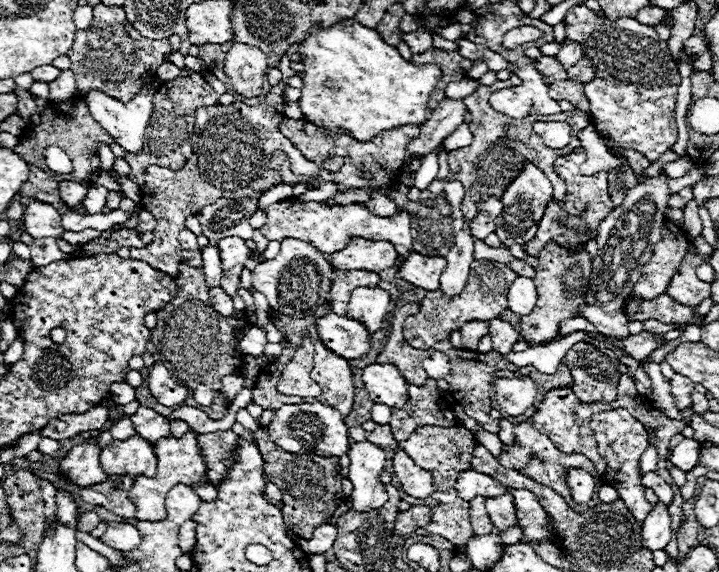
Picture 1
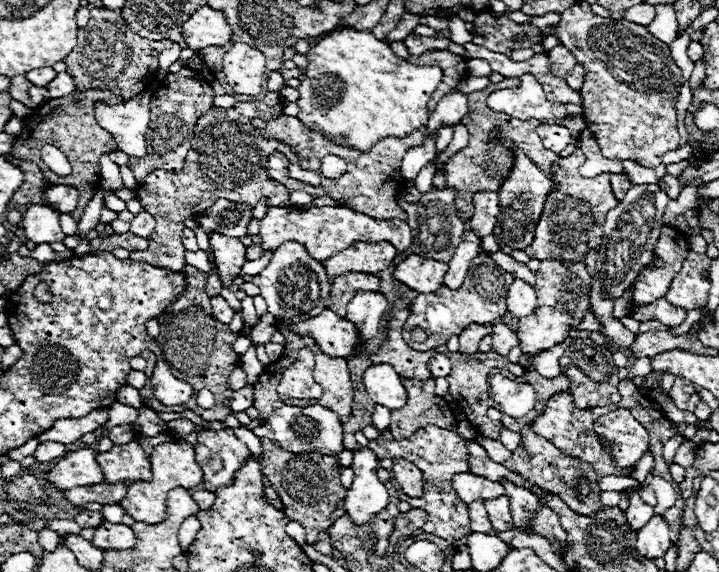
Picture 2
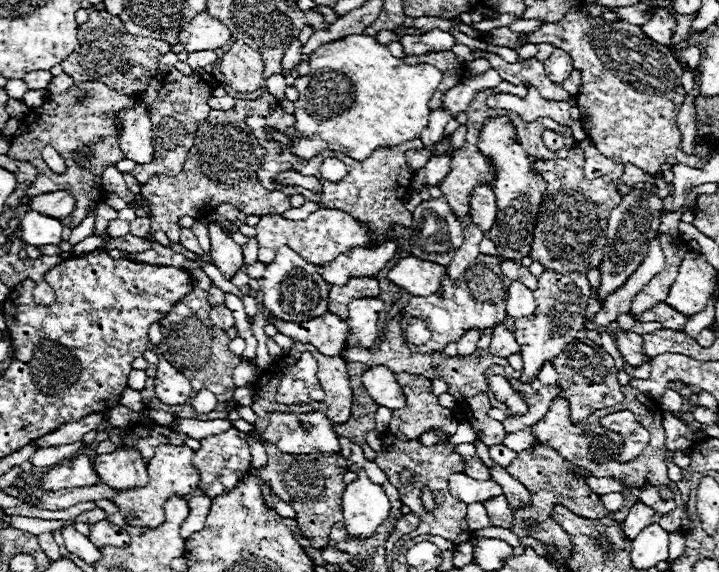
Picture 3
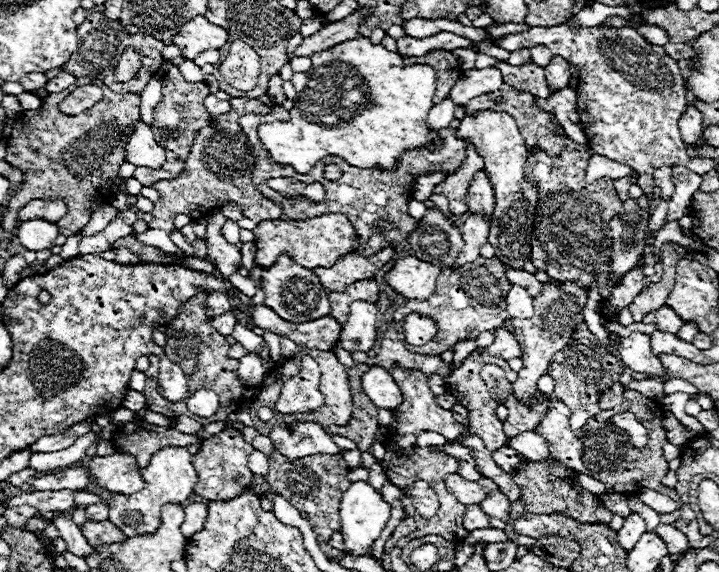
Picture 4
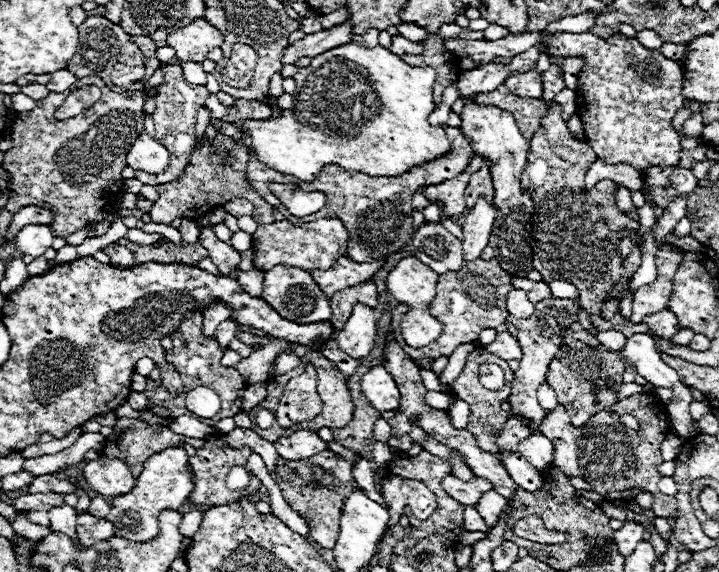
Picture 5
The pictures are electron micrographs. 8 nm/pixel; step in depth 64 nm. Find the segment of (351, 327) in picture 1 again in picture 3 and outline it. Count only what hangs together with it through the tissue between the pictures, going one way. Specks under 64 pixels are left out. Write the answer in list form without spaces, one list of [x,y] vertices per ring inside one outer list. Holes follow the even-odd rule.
[[[326,312],[308,322],[284,322],[278,320],[274,314],[268,316],[276,330],[292,338],[294,342],[312,344],[326,356],[340,356],[340,352],[344,350],[344,342],[348,338],[348,324],[332,312]]]

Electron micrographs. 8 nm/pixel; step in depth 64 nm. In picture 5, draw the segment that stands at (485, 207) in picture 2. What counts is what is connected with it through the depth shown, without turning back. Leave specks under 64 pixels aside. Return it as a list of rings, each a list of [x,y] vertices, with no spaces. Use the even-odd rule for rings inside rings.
[[[484,160],[482,168],[478,172],[474,172],[474,176],[470,176],[470,182],[466,186],[464,196],[466,196],[468,208],[472,208],[476,204],[478,196],[486,196],[488,200],[494,200],[494,182],[492,182],[488,160]]]

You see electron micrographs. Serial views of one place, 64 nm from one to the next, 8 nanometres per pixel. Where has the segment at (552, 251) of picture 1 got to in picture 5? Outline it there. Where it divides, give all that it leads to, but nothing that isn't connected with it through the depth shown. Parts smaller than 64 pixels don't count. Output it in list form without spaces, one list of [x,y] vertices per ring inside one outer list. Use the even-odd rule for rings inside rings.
[[[550,298],[550,300],[542,300],[536,304],[536,310],[542,312],[534,312],[532,318],[526,320],[516,320],[510,318],[510,322],[518,328],[518,342],[522,344],[522,360],[520,360],[520,368],[514,372],[514,380],[512,380],[512,394],[508,398],[510,406],[512,406],[512,414],[522,416],[528,420],[530,426],[530,434],[538,434],[538,426],[544,420],[544,410],[538,404],[536,392],[540,388],[540,384],[546,380],[546,370],[550,360],[554,358],[554,354],[558,352],[560,344],[562,344],[562,336],[566,332],[566,326],[570,326],[572,322],[576,322],[576,308],[578,304],[574,304],[572,300],[562,300],[562,298]]]

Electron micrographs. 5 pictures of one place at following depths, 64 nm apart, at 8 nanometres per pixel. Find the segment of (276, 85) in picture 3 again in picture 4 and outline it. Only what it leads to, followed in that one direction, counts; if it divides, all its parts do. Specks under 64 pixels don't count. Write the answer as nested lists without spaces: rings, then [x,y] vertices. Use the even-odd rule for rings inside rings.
[[[278,74],[268,80],[268,96],[272,98],[274,104],[282,104],[282,102],[286,100],[284,90],[282,90],[282,82],[284,82],[284,80],[282,80]]]

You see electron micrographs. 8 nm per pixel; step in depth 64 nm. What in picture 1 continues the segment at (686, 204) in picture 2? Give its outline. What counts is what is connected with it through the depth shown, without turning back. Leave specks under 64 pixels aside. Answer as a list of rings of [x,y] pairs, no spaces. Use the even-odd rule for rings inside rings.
[[[688,186],[688,188],[682,188],[678,194],[672,194],[670,200],[668,200],[668,204],[674,206],[674,208],[680,208],[680,210],[682,210],[692,198],[694,198],[694,194],[692,194],[692,188]]]

